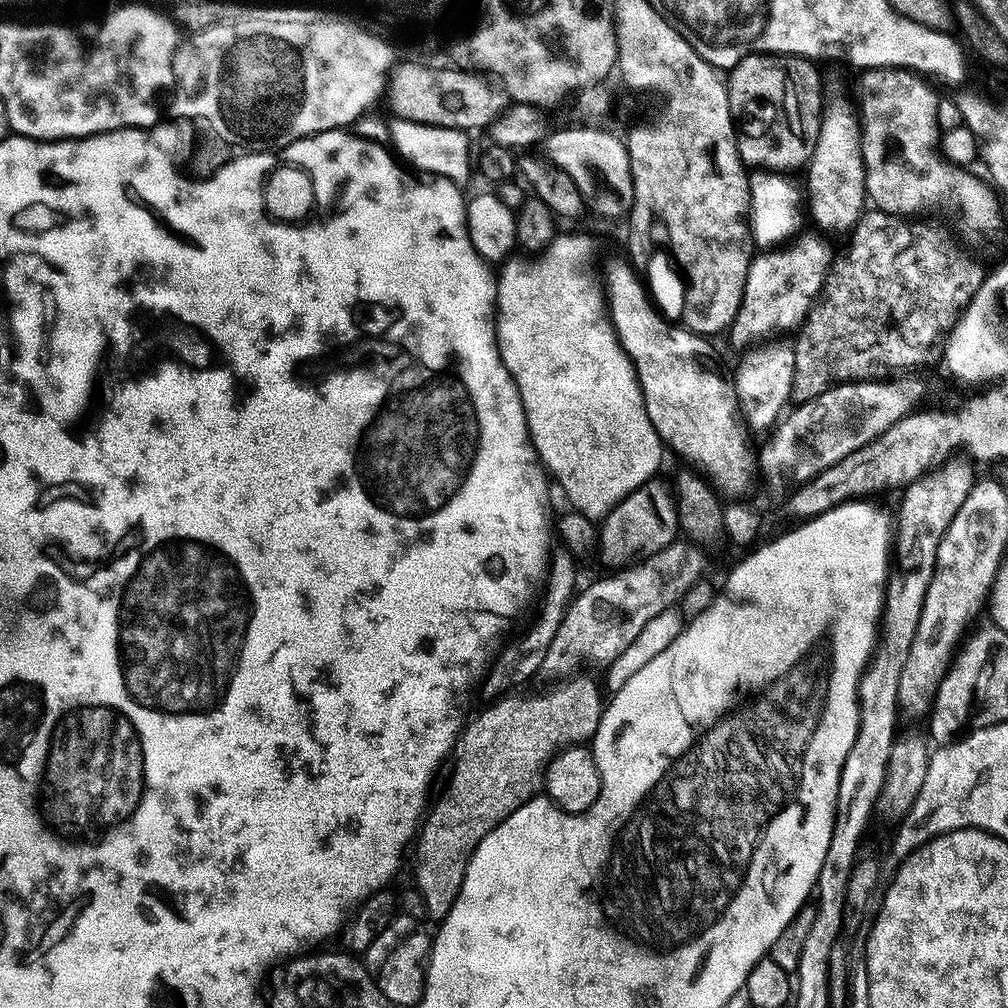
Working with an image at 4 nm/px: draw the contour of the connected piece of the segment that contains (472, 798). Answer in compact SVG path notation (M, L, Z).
M585 674L577 675L575 678L565 679L558 688L553 692L548 692L545 696L512 696L516 694L508 694L503 698L492 702L492 705L477 718L476 721L469 723L461 733L459 741L454 749L454 761L456 765L452 768L452 777L448 780L448 785L444 788L444 793L440 796L440 801L436 805L431 805L430 811L427 813L426 819L423 821L422 827L418 832L418 839L414 844L414 852L416 848L416 884L420 887L420 896L424 899L434 920L439 922L443 920L452 904L456 901L456 896L460 892L462 882L466 878L466 870L470 866L470 858L474 854L474 850L482 842L482 838L486 838L486 834L490 834L490 830L494 830L494 826L498 826L510 814L514 814L514 810L518 810L518 806L522 806L527 800L533 800L534 797L541 795L542 789L546 784L546 773L548 763L555 758L558 753L569 746L584 746L591 741L596 735L598 726L600 725L600 715L604 712L604 704L600 700L600 688Z

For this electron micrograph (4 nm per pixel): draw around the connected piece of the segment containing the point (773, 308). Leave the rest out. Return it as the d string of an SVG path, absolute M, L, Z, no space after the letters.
M799 234L784 250L772 248L753 257L750 270L747 272L739 312L728 329L728 335L734 345L744 348L754 336L768 334L776 328L797 327L803 323L809 309L819 297L834 253L818 234L798 236Z

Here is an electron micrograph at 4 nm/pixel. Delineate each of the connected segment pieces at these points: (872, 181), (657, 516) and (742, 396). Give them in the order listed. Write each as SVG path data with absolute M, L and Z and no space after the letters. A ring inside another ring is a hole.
M869 68L863 73L864 76L860 80L860 104L858 100L858 115L860 121L860 134L861 134L861 152L864 155L864 168L865 168L865 186L867 188L867 199L872 200L877 209L882 212L890 212L899 214L904 218L912 218L915 212L928 212L931 208L953 208L954 211L960 215L960 228L964 231L964 236L970 243L976 244L980 240L980 236L984 240L996 240L1000 236L1000 231L1004 228L1004 212L1000 209L1002 203L1001 197L998 195L997 189L993 187L987 179L979 180L978 177L972 173L967 167L959 164L949 162L942 155L942 133L938 126L938 93L931 88L917 73L903 68Z
M660 478L647 480L629 496L622 498L614 510L603 517L598 528L598 556L609 564L609 569L627 568L673 543L678 536L676 498Z
M780 340L777 344L768 344L765 348L750 351L744 352L746 354L741 358L736 376L734 375L736 398L741 415L749 429L753 433L764 431L767 433L781 419L785 411L784 403L792 396L796 349L789 341L787 344L786 341Z

